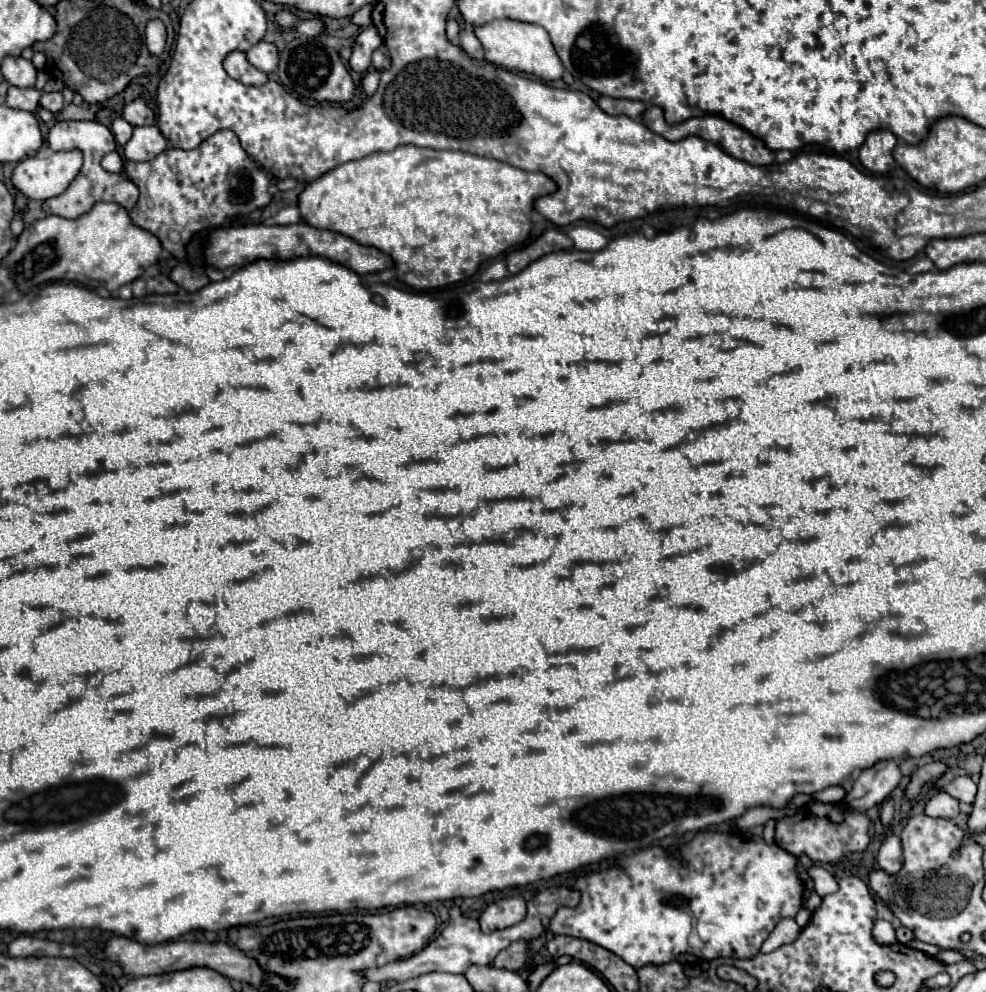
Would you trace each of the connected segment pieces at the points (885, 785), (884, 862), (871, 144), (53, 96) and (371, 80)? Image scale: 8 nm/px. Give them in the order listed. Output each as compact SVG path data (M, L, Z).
M894 759L878 761L874 767L860 771L854 787L848 791L842 803L858 811L864 811L866 807L872 809L874 805L880 805L900 785L900 781L902 773Z
M888 835L888 837L882 841L882 847L880 847L880 851L878 851L876 861L878 861L878 865L880 865L886 873L890 873L890 875L898 873L900 867L902 867L902 845L900 845L900 837Z
M880 129L866 137L860 147L860 163L872 173L890 173L896 167L892 149L896 145L896 135Z
M54 91L54 93L44 93L42 99L40 99L40 105L50 109L52 113L58 113L62 107L64 107L64 97L60 91Z
M368 71L366 75L364 75L364 79L362 79L362 87L364 87L364 91L366 91L366 95L372 95L374 91L376 91L376 87L378 87L378 81L380 81L380 73L378 71Z

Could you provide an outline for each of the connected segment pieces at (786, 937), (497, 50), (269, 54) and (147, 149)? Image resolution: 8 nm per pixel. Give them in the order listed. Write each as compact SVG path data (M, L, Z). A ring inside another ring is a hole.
M782 919L774 927L774 931L768 935L768 939L762 943L762 951L770 953L770 951L778 949L784 943L792 943L798 937L798 933L800 933L800 927L796 925L794 919Z
M496 19L482 27L474 27L474 33L484 45L488 63L494 63L498 67L512 69L512 71L530 73L544 81L556 81L564 73L564 65L562 65L558 53L554 51L548 31L540 25L522 23L522 21L514 21L514 19Z
M260 41L252 49L248 49L246 57L256 69L260 69L264 73L272 73L276 69L276 65L278 65L278 49L276 49L276 45L266 43L266 41Z
M156 125L150 127L134 127L132 139L126 143L126 159L130 161L150 161L158 153L170 147L170 141L162 135Z

